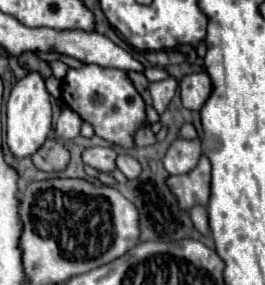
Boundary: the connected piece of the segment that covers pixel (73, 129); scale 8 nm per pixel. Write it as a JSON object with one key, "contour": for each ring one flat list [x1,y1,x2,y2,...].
{"contour":[[64,109,56,121,56,135,60,139,74,139,80,135,80,125,82,119,78,117,78,113,74,113,72,109]]}

